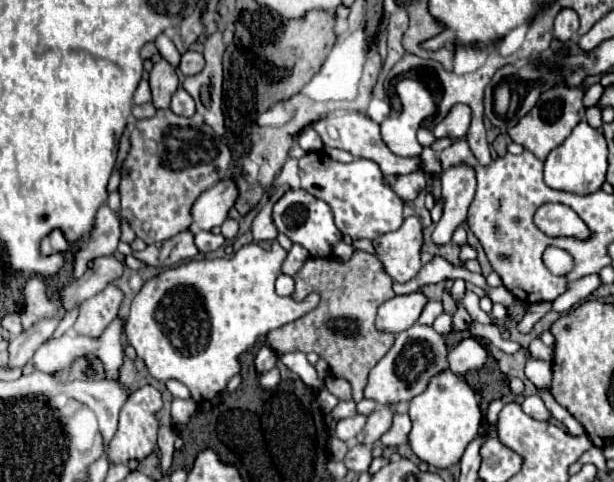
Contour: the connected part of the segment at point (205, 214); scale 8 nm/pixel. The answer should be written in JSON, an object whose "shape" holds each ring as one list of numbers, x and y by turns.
{"shape":[[226,177,198,197,196,205,192,207,192,217,202,229,210,231,212,227,218,227,224,223,236,199,238,199,236,179]]}

